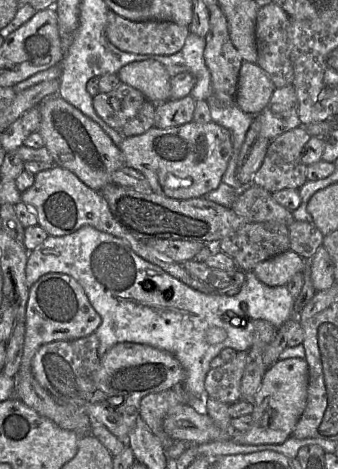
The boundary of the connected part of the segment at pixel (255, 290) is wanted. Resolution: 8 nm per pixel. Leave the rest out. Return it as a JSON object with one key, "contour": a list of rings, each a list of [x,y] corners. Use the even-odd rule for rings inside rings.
{"contour":[[[83,226],[64,236],[49,235],[28,253],[26,285],[31,287],[39,278],[48,273],[67,274],[75,279],[84,289],[92,307],[100,315],[102,322],[95,332],[99,340],[99,358],[111,347],[123,342],[148,345],[172,354],[185,372],[185,380],[178,386],[178,389],[184,391],[186,404],[198,413],[207,413],[204,410],[205,378],[211,369],[211,361],[220,355],[224,348],[232,348],[237,352],[249,352],[253,344],[252,321],[265,320],[279,329],[292,317],[295,303],[295,298],[286,286],[267,286],[252,271],[245,272],[246,281],[239,293],[234,296],[199,292],[174,278],[159,266],[140,257],[123,239],[92,226]],[[213,327],[222,328],[227,332],[224,342],[215,345],[207,342],[206,333]]]}

